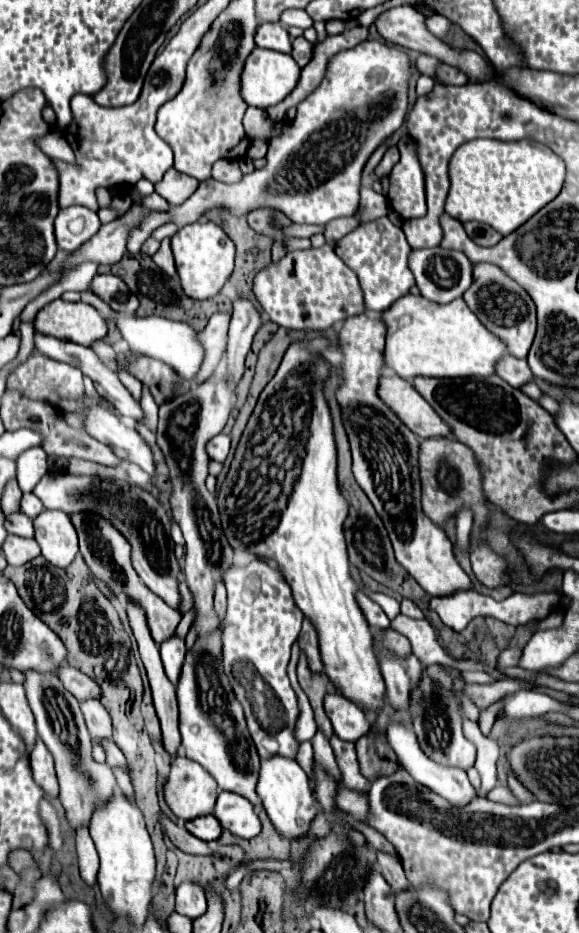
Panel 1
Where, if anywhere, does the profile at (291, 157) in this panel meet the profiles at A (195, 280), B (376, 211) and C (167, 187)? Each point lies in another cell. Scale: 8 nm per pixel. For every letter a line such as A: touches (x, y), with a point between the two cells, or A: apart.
A: touches (191, 222)
B: touches (359, 193)
C: touches (188, 197)

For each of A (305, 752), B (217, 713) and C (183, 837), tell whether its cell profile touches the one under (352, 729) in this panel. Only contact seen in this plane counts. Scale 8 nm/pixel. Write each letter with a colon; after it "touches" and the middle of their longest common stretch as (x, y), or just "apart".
A: apart
B: apart
C: apart

